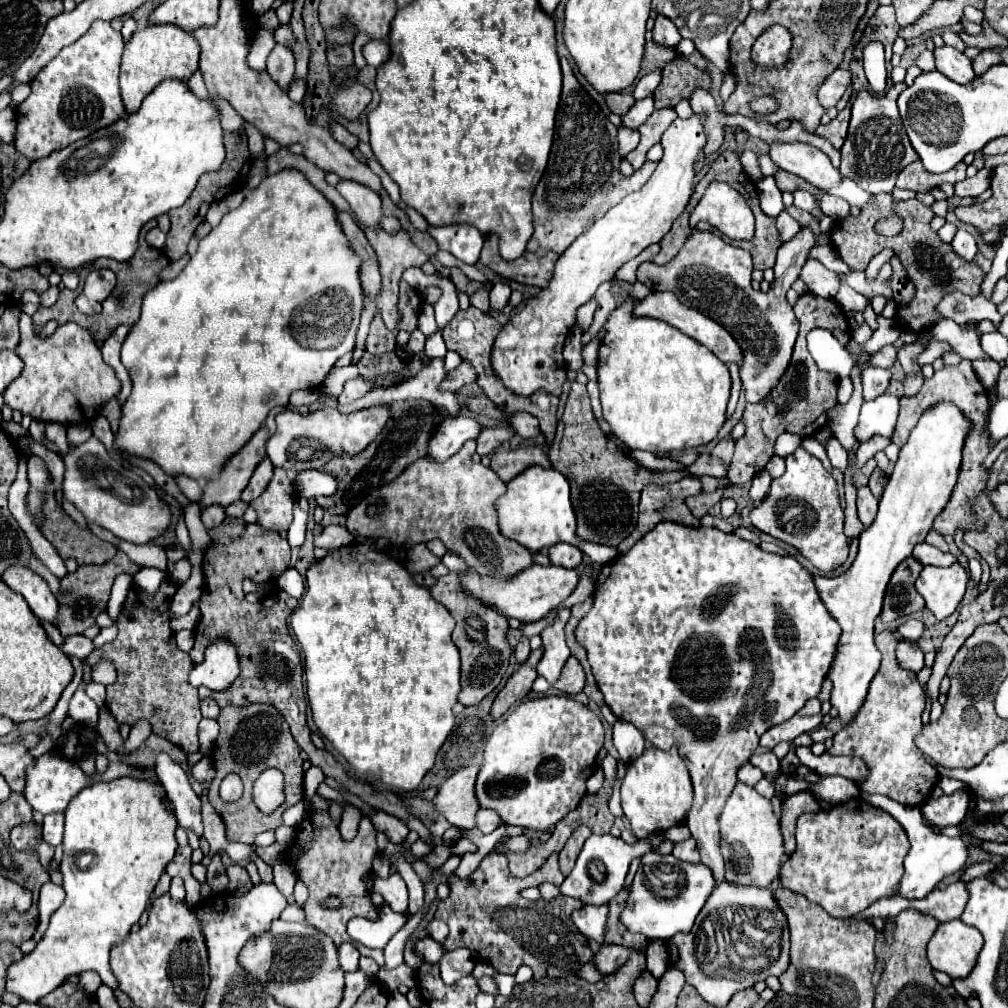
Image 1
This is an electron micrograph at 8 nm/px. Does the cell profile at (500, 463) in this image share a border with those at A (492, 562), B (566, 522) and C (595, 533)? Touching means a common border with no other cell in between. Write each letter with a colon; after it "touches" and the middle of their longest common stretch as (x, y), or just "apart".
A: touches (497, 474)
B: touches (527, 468)
C: touches (548, 458)

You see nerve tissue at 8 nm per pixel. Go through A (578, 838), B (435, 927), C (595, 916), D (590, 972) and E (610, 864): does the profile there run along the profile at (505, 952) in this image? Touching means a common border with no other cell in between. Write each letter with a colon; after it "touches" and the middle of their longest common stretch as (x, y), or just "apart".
A: touches (559, 865)
B: touches (446, 926)
C: touches (574, 923)
D: touches (582, 966)
E: touches (576, 898)

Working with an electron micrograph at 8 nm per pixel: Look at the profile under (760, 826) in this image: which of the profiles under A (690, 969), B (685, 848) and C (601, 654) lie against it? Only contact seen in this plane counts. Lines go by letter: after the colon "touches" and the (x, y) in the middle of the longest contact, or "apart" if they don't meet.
A: touches (746, 885)
B: apart
C: touches (719, 833)

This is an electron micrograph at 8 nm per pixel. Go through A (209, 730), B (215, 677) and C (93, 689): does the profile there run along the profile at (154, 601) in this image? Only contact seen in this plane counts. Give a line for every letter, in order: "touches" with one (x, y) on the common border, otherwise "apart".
A: touches (197, 733)
B: touches (187, 678)
C: touches (106, 695)

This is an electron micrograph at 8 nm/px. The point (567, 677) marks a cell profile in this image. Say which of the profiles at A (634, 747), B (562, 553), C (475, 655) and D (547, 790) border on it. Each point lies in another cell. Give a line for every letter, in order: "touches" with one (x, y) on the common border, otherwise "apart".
A: apart
B: apart
C: apart
D: touches (564, 693)

